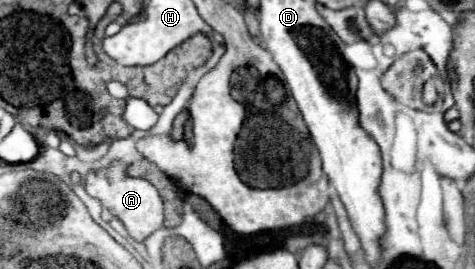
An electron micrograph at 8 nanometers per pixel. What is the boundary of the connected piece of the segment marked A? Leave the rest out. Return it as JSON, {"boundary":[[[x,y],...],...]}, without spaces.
{"boundary":[[[113,161],[109,167],[99,167],[85,177],[85,191],[103,205],[103,219],[119,219],[135,241],[145,241],[151,233],[163,227],[163,201],[157,189],[147,179],[127,175],[127,165]]]}

